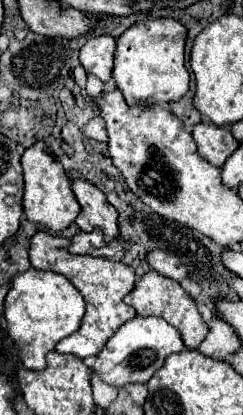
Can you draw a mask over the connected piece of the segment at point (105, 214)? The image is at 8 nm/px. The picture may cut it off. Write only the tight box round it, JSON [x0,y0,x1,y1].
[72,180,118,242]

